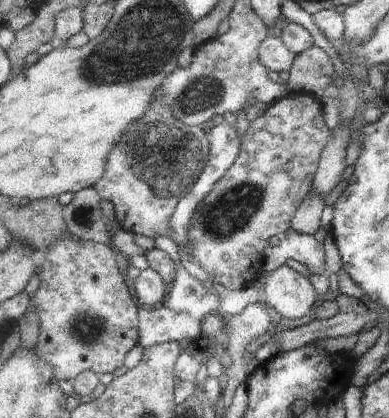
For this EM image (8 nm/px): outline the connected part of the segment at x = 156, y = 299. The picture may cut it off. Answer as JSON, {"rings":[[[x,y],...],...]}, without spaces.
{"rings":[[[151,268],[142,271],[136,278],[135,286],[140,303],[155,308],[165,304],[171,292],[171,286],[165,282],[163,275]]]}

